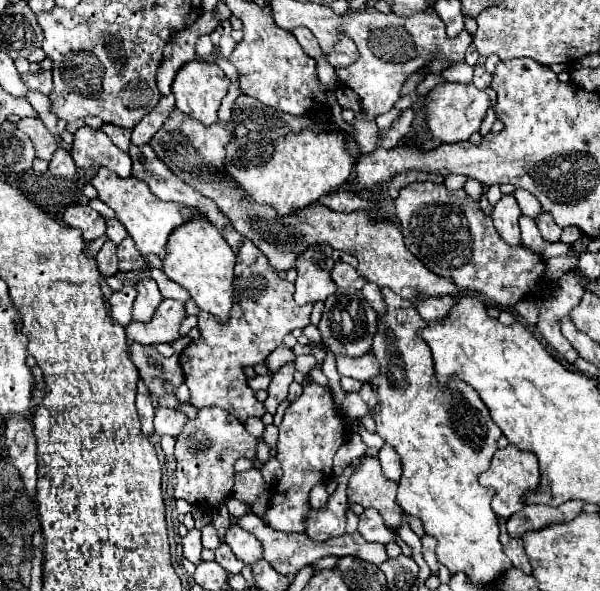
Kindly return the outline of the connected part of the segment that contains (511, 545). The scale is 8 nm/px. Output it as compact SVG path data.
M504 519L500 523L500 529L502 529L502 539L504 539L504 553L508 555L508 559L512 561L512 565L516 569L522 569L526 573L530 573L530 563L526 559L526 553L524 553L524 545L522 545L522 539L514 539L510 535L506 535L506 525L504 525Z

